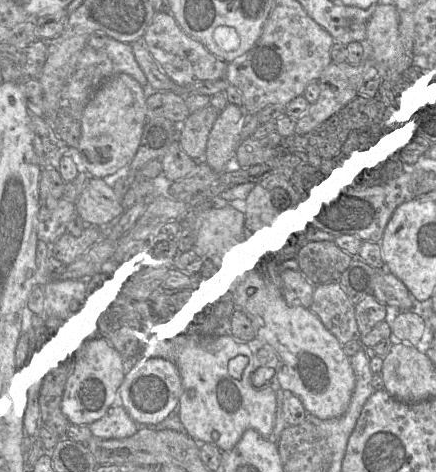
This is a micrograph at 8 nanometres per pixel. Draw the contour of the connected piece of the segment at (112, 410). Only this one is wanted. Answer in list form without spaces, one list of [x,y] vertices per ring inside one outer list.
[[[119,395],[106,413],[88,426],[92,435],[101,439],[126,438],[133,435],[139,428],[122,406]]]

